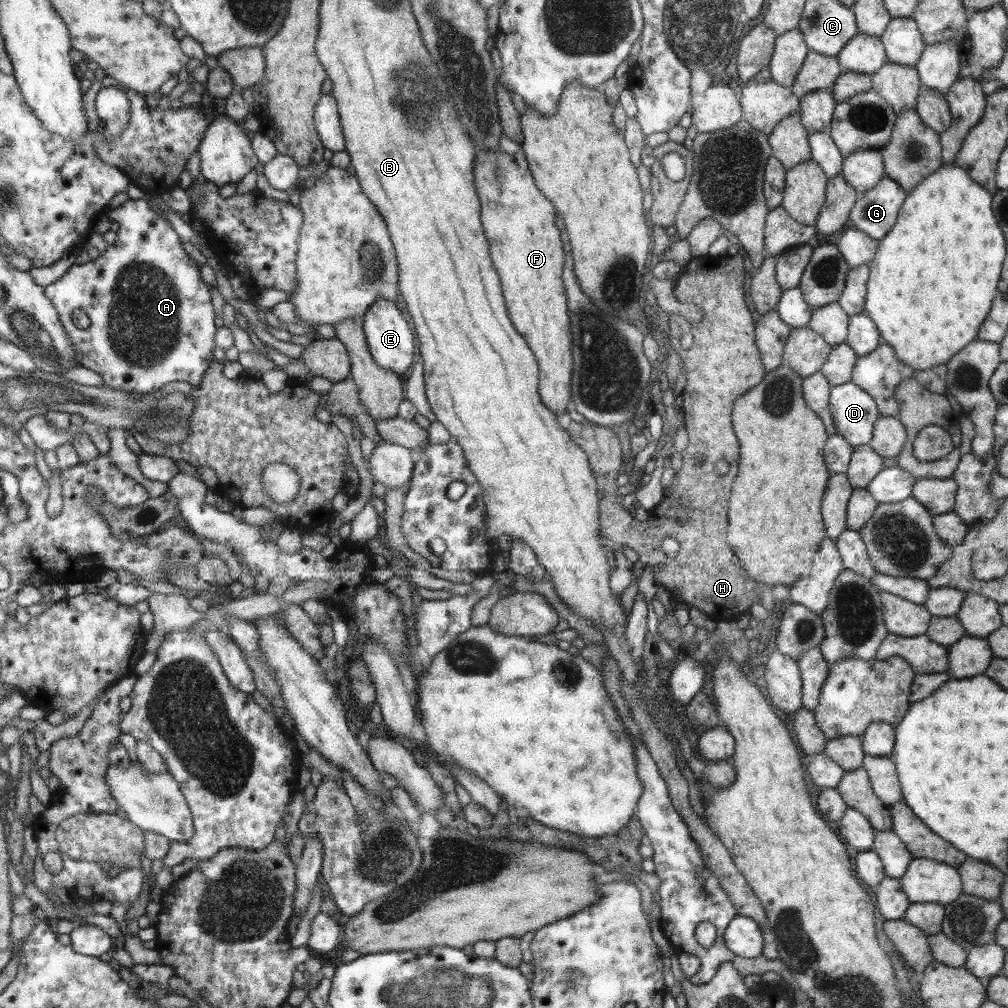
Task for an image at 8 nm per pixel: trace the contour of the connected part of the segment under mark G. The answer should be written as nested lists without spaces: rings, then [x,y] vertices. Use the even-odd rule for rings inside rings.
[[[885,176],[853,206],[852,227],[879,241],[897,225],[908,192],[894,179]]]

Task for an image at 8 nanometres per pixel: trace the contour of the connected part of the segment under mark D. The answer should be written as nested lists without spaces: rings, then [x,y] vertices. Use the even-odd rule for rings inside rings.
[[[852,380],[843,385],[831,385],[829,407],[837,435],[848,440],[854,448],[860,445],[868,445],[873,440],[873,428],[881,416],[873,395],[862,390]]]

